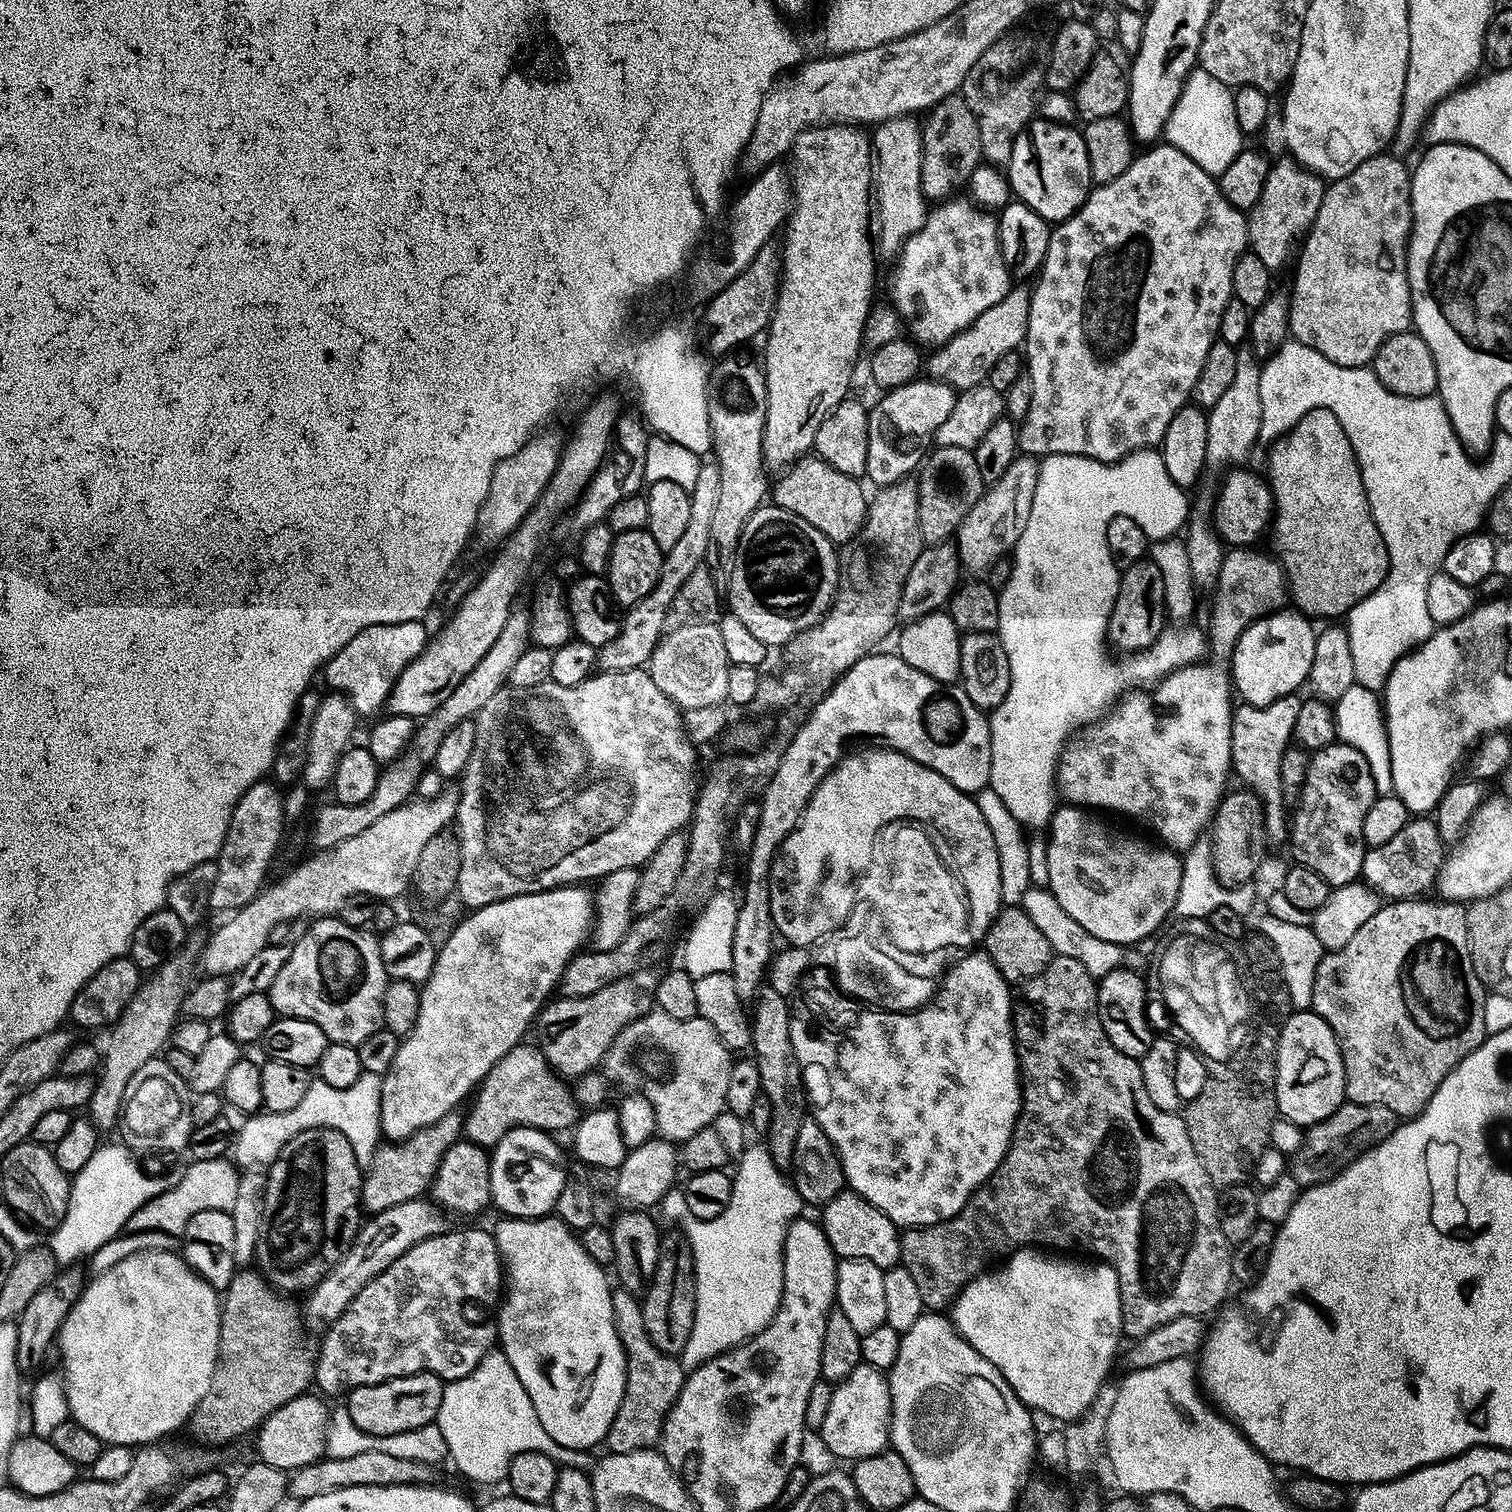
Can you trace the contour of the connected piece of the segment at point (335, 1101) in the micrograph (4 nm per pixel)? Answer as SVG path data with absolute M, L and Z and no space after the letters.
M365 1072L354 1082L354 1086L346 1086L346 1090L334 1090L334 1086L326 1086L319 1078L313 1079L310 1090L302 1097L302 1102L294 1106L294 1110L270 1112L261 1110L249 1115L240 1131L234 1136L234 1156L244 1170L260 1170L271 1165L278 1153L284 1150L286 1142L298 1134L311 1128L333 1128L342 1134L354 1146L354 1154L358 1158L361 1169L368 1169L376 1149L382 1143L380 1131L380 1081L381 1077Z

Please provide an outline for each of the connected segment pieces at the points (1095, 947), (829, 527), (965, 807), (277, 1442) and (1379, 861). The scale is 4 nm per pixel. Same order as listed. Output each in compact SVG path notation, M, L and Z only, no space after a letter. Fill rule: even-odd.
M1038 886L1028 888L1020 906L1031 921L1038 926L1038 930L1045 935L1055 955L1077 959L1078 962L1082 963L1082 966L1086 967L1091 976L1097 978L1105 976L1122 965L1131 968L1133 971L1143 969L1144 960L1136 953L1136 950L1126 951L1123 945L1106 942L1105 939L1097 938L1090 931L1083 929L1078 922L1074 921L1074 918L1071 918L1070 914L1066 914L1062 910L1057 900L1053 898L1051 892L1047 889ZM1124 952L1128 953L1124 956Z
M815 454L805 455L795 461L785 472L788 473L774 484L775 507L790 510L798 514L798 518L806 518L810 526L822 530L822 534L829 536L837 546L853 540L860 533L868 514L869 501L866 496L864 500L864 492L853 477L842 474L842 470L834 470L834 466Z
M886 748L864 751L868 752L845 755L825 776L796 821L796 829L785 838L774 858L770 874L770 910L775 931L779 935L781 932L789 945L815 945L824 940L823 936L831 937L853 915L856 900L858 904L858 877L872 860L877 834L888 824L923 822L933 824L940 831L939 835L954 846L960 881L966 886L970 934L974 938L983 938L996 921L1004 899L1002 877L998 874L998 850L994 846L994 834L990 834L990 826L986 826L986 818L982 818L982 810L978 810L969 793L958 790L949 780L942 778L942 774L914 762L909 756Z
M305 1394L286 1402L286 1406L274 1410L260 1425L256 1448L260 1451L259 1459L263 1463L295 1470L315 1464L325 1455L330 1408L323 1404L325 1401L319 1395L312 1395Z
M1430 816L1413 817L1384 846L1371 848L1365 853L1361 879L1377 895L1389 901L1417 899L1435 887L1446 859L1446 848L1444 850L1443 847L1444 841L1438 834L1435 819Z

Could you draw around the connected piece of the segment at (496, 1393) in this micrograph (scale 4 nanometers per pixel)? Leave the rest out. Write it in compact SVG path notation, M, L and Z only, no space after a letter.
M502 1350L486 1353L470 1374L445 1383L442 1406L434 1423L446 1438L447 1459L456 1463L457 1470L476 1484L496 1484L499 1480L501 1483L507 1477L510 1462L523 1452L545 1452L560 1466L583 1470L589 1467L587 1451L561 1448L542 1430L530 1398Z

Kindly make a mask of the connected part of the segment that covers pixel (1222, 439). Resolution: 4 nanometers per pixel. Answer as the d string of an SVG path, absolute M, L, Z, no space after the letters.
M1251 350L1237 351L1238 370L1230 387L1222 393L1222 398L1207 409L1208 426L1206 430L1206 464L1211 468L1231 470L1245 463L1244 459L1252 452L1252 447L1260 440L1262 426L1262 386L1260 385L1261 361Z

